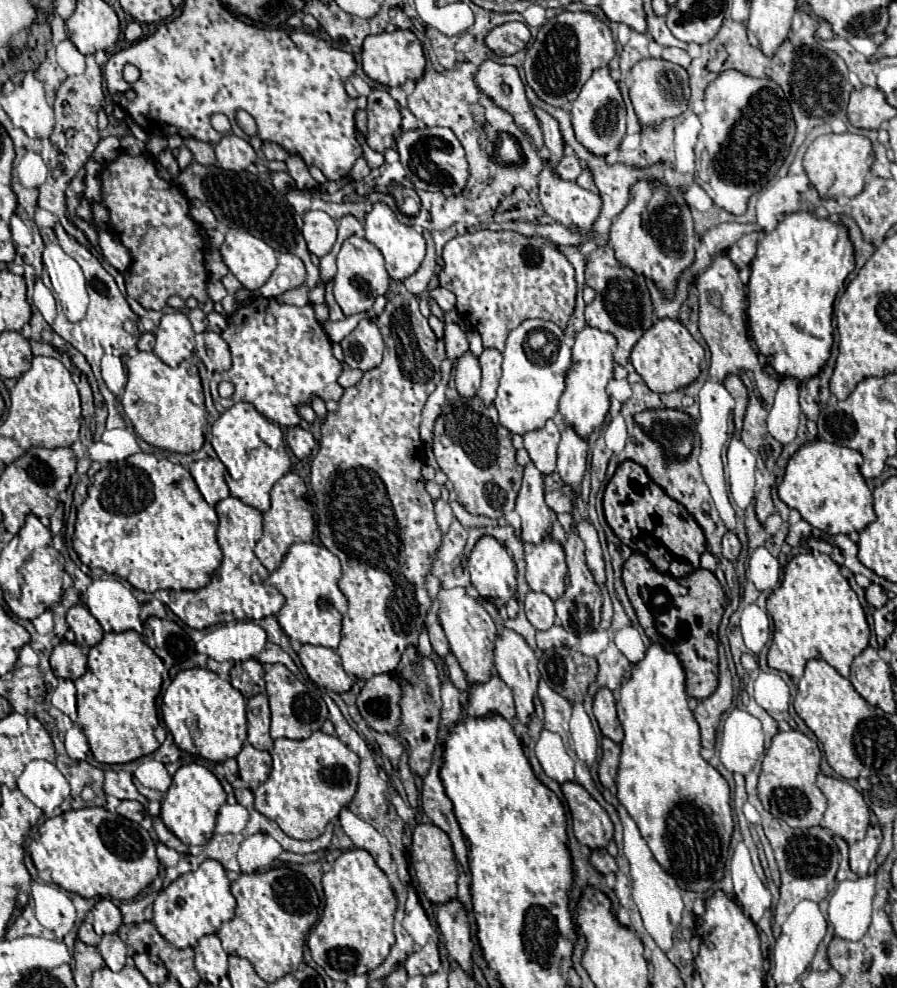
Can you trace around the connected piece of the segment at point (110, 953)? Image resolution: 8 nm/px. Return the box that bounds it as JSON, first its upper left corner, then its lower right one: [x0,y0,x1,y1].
[98,934,126,972]

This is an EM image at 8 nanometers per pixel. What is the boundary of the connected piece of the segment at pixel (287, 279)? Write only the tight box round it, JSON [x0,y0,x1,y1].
[252,252,306,298]

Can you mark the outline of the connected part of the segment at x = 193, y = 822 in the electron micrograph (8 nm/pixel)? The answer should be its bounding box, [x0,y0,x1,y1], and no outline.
[160,762,226,846]

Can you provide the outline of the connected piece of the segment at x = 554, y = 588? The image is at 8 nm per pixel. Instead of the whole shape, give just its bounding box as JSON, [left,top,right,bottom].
[522,536,566,600]

